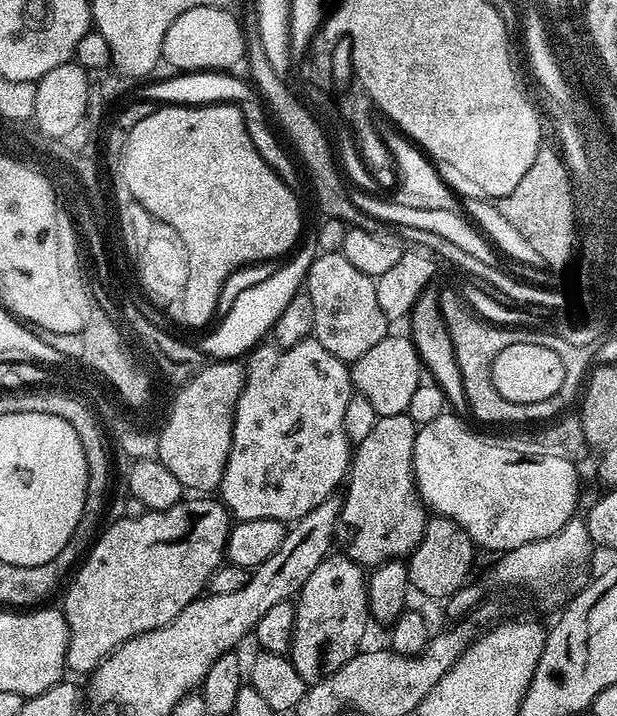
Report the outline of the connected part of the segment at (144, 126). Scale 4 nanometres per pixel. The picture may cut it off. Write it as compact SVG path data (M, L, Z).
M217 102L207 106L157 107L124 141L124 154L119 157L120 176L131 199L139 202L154 218L174 226L188 259L186 290L178 311L192 328L200 328L217 315L216 303L222 282L243 264L276 260L297 247L300 236L300 204L292 192L262 160L247 133L244 113L235 103Z

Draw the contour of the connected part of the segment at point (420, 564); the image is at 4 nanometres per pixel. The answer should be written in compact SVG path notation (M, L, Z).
M433 515L424 527L422 542L407 557L408 583L424 596L429 596L433 602L439 602L450 594L454 594L469 583L472 572L472 559L478 555L478 549L473 544L466 530L445 516Z

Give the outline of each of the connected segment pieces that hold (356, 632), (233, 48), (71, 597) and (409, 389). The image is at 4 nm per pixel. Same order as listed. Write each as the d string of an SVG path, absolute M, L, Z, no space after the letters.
M330 554L318 562L295 597L296 625L292 631L290 659L294 670L311 686L330 678L361 651L368 632L368 581L361 565L343 554Z
M198 6L186 10L166 30L164 39L165 65L169 64L172 70L183 70L185 73L202 72L205 70L228 70L231 64L245 59L244 29L241 21L231 16L228 8L214 6Z
M181 499L179 504L166 510L144 510L141 511L141 516L116 520L105 532L103 529L95 537L82 563L67 581L68 593L64 596L64 604L62 603L62 611L68 623L66 668L69 673L91 674L115 648L138 634L166 626L174 618L178 618L178 614L182 614L182 610L190 606L190 602L200 599L209 587L214 570L225 563L228 532L234 520L219 499L188 499Z
M395 334L384 336L378 346L366 350L362 358L353 360L350 364L353 389L368 399L370 406L374 406L377 417L407 412L410 398L419 387L421 369L422 361L412 340L407 335Z

